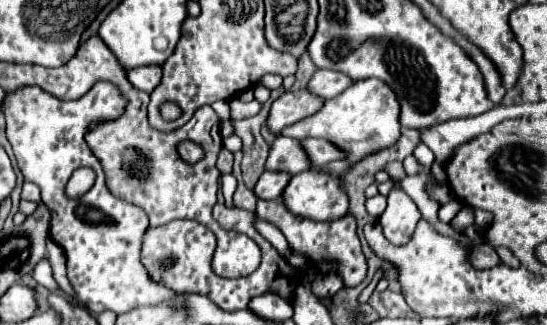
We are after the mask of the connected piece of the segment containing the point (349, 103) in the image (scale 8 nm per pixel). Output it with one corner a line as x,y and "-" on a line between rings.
371,77
371,79
355,81
341,95
325,101
325,105
315,115
285,127
285,131
281,133
295,139
307,139
307,137
331,139
331,143
337,143
337,147
345,147
345,151
349,151
351,163
357,163
365,155
385,149
399,139
401,135
399,113
401,113
401,107
391,87
381,79

